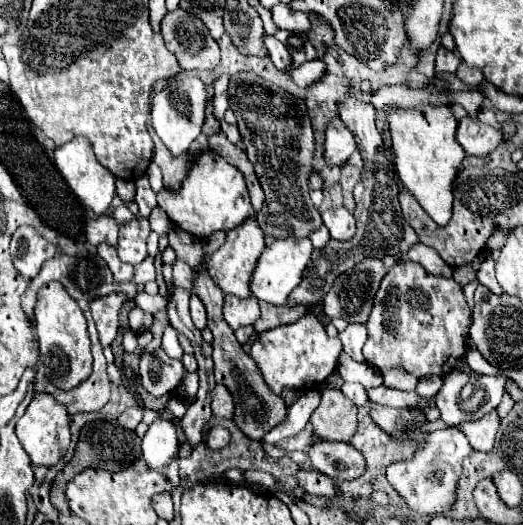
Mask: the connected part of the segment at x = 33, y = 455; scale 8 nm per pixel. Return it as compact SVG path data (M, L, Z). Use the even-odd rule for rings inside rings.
M42 392L32 398L24 416L16 424L16 434L20 438L22 448L32 460L32 466L54 466L60 458L64 458L70 444L70 420L66 408L54 400L54 396Z

